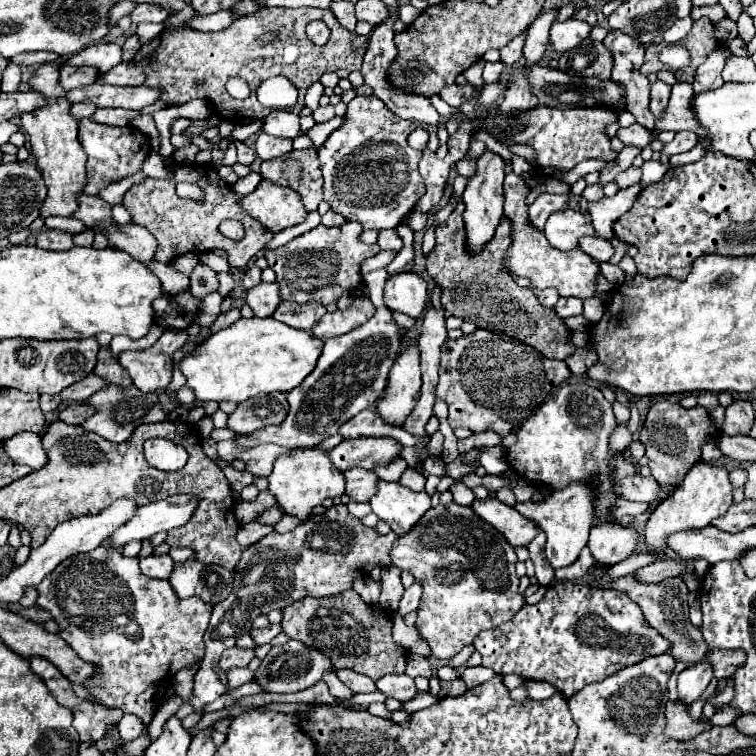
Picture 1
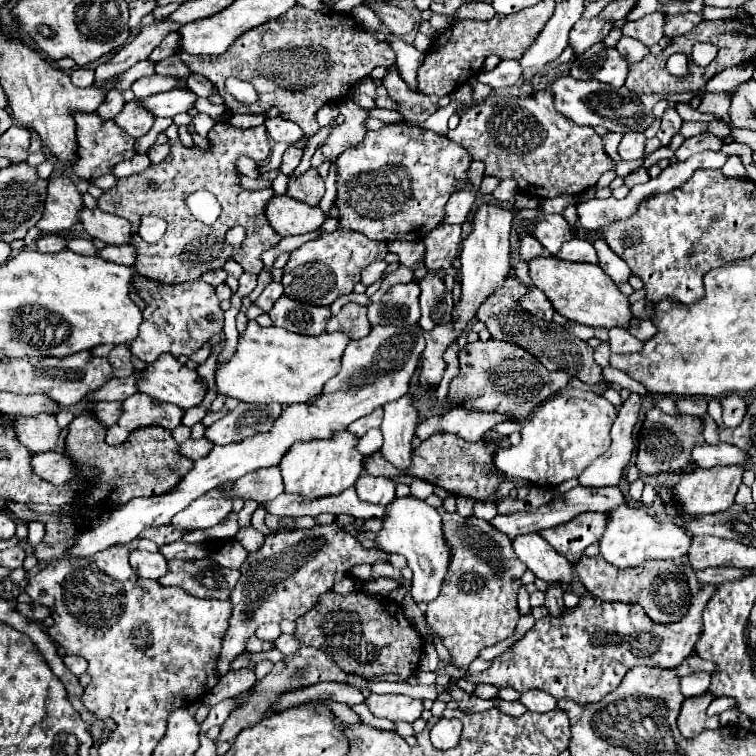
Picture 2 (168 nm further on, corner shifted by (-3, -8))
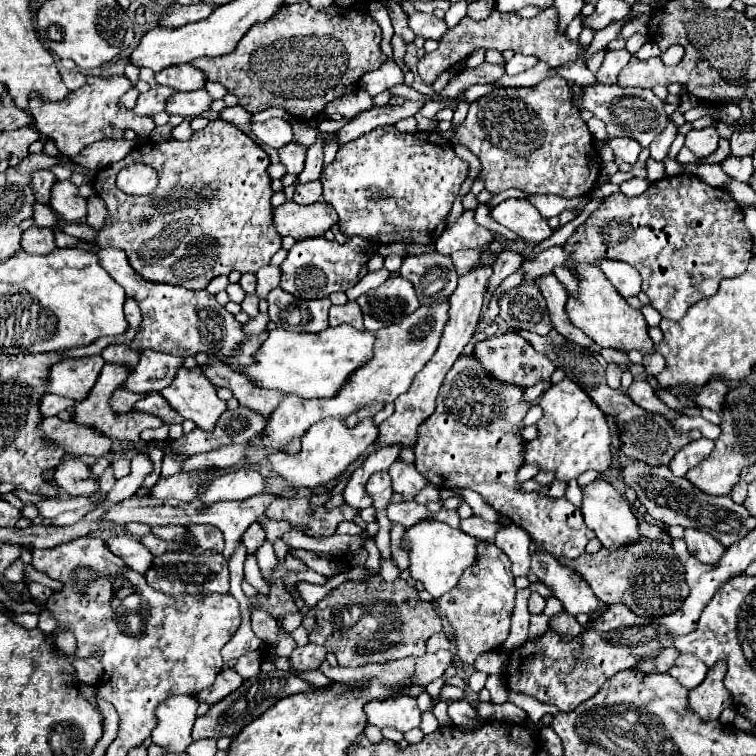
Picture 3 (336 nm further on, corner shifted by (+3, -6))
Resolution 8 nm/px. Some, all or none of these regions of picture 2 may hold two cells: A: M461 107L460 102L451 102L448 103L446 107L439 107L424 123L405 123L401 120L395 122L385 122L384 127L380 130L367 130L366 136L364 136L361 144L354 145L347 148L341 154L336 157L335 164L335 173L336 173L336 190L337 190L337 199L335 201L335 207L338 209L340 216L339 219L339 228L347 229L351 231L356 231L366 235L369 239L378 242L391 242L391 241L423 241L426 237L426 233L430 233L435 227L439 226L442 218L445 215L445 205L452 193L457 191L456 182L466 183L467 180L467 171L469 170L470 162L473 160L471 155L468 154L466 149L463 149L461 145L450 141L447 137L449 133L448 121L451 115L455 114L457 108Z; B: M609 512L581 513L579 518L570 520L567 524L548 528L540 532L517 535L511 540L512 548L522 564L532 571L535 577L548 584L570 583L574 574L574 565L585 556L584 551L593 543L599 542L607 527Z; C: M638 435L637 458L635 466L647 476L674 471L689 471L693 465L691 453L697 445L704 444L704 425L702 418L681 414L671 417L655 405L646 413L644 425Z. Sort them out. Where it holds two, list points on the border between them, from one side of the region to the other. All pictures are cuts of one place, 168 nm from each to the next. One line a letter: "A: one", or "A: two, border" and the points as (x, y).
A: two, border (405, 124), (421, 126), (446, 136)
B: two, border (539, 532), (557, 552), (574, 564)
C: one

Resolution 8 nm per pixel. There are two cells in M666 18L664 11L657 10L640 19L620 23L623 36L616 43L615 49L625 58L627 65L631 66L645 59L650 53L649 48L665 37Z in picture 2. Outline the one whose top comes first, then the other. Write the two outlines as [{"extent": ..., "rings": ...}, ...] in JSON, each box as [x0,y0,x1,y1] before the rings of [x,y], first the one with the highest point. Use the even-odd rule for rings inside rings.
[{"extent":[620,10,667,48],"rings":[[[657,10],[637,20],[622,21],[620,26],[623,36],[641,41],[650,48],[655,43],[659,43],[662,37],[665,37],[664,26],[666,25],[666,18],[667,14],[664,11]]]},{"extent":[615,36,650,66],"rings":[[[622,36],[616,43],[615,49],[621,53],[622,58],[625,58],[629,66],[642,61],[650,53],[647,45],[628,36]]]}]

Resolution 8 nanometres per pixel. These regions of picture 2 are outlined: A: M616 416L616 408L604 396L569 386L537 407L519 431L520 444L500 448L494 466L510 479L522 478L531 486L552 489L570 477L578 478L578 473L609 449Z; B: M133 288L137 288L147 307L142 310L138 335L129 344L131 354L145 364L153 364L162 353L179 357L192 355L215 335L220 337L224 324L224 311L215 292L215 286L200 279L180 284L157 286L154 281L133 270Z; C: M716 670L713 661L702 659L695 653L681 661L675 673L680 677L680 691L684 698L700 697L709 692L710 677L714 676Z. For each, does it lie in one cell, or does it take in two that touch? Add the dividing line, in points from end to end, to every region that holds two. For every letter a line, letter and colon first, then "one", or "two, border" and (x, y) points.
A: one
B: one
C: two, border (710, 676), (703, 670), (699, 670), (680, 678)

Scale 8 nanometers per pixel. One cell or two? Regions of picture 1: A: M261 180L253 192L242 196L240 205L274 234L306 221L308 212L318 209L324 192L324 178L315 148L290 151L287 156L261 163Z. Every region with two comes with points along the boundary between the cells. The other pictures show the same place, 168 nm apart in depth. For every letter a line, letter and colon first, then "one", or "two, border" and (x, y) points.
A: two, border (263, 179), (266, 178), (277, 184), (289, 186), (300, 196), (308, 211)

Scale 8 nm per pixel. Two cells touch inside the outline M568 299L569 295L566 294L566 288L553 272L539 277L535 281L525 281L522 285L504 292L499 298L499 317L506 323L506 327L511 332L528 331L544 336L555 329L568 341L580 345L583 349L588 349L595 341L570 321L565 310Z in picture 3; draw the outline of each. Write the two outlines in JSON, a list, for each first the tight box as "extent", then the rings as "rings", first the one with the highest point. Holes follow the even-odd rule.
[{"extent":[535,272,595,349],"rings":[[[554,272],[535,279],[535,282],[545,299],[555,331],[558,331],[568,341],[580,345],[583,349],[588,349],[595,341],[575,327],[566,314],[565,304],[569,295],[566,294],[566,288],[562,282],[556,278]]]},{"extent":[499,281,554,336],"rings":[[[525,281],[504,292],[499,298],[499,308],[500,319],[511,332],[528,331],[544,336],[554,329],[545,299],[535,281]]]}]

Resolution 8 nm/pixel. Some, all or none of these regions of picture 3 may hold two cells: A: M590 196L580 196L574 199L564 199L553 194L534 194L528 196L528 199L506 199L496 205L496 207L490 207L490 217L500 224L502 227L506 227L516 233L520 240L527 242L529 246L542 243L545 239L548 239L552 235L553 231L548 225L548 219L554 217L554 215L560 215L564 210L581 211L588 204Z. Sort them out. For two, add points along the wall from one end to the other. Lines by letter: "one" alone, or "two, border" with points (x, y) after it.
A: two, border (528, 199), (537, 210), (547, 219)

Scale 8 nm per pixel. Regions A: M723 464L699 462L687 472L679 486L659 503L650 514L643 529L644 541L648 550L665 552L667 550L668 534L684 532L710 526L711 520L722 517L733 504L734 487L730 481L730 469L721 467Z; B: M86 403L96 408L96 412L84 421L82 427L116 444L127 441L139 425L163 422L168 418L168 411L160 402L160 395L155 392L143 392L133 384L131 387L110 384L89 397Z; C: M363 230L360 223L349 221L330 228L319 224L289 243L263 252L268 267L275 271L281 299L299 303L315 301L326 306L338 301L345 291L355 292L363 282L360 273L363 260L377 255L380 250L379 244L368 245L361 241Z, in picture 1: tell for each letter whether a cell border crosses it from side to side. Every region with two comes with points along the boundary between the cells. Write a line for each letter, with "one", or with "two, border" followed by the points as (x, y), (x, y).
A: one
B: one
C: one

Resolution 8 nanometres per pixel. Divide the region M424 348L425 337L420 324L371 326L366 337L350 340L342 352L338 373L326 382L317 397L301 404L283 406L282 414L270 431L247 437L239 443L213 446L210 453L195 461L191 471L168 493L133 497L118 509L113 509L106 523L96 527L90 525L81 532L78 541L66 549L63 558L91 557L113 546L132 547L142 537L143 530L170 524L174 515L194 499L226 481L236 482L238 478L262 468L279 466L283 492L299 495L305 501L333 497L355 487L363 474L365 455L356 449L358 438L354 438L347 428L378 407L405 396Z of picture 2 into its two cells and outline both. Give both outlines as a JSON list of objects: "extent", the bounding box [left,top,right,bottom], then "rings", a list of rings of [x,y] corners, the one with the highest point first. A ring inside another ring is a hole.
[{"extent":[63,324,425,558],"rings":[[[420,324],[397,327],[373,325],[366,337],[350,340],[342,352],[341,364],[336,376],[331,377],[317,397],[301,404],[283,406],[282,414],[272,429],[247,437],[239,443],[213,446],[210,453],[194,463],[191,471],[168,493],[155,497],[133,497],[118,509],[110,512],[110,519],[93,527],[88,526],[79,539],[68,547],[63,558],[91,557],[113,546],[132,547],[143,535],[143,530],[170,524],[176,513],[188,507],[194,499],[215,490],[226,481],[238,478],[262,468],[279,466],[280,460],[298,442],[329,439],[336,433],[347,431],[354,421],[370,415],[378,407],[405,396],[412,374],[419,367],[425,348],[425,337]]]},{"extent":[279,431,363,501],"rings":[[[349,431],[336,433],[329,439],[298,442],[280,460],[279,469],[283,480],[283,492],[299,495],[302,500],[312,501],[321,497],[333,497],[355,487],[363,474],[363,459],[356,449],[358,438]]]}]

